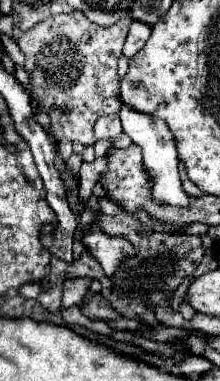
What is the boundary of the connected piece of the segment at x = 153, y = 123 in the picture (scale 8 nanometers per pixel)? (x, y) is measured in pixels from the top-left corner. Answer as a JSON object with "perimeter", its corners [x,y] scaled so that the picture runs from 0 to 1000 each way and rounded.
{"perimeter":[[[550,270],[541,307],[559,323],[559,344],[605,365],[614,381],[650,391],[650,433],[668,454],[695,465],[695,517],[723,533],[768,533],[805,543],[850,543],[859,538],[859,512],[823,491],[823,470],[805,454],[805,386],[795,386],[795,360],[777,354],[777,339],[695,302],[650,302],[641,291],[614,291],[605,281],[577,281]]]}

